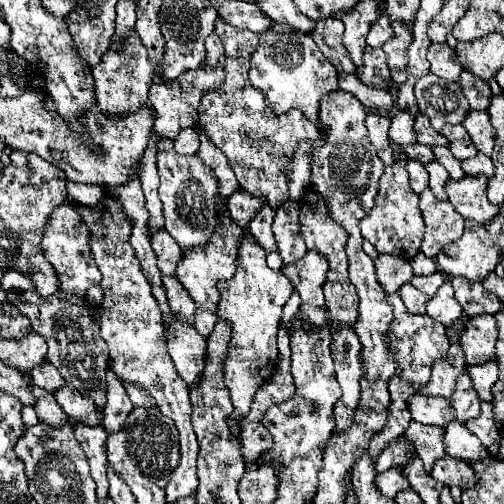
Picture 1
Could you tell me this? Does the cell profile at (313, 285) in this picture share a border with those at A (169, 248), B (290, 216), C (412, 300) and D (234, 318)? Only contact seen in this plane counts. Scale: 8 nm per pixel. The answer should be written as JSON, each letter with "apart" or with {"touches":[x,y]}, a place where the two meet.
{"A":"apart","B":{"touches":[297,261]},"C":"apart","D":{"touches":[287,278]}}

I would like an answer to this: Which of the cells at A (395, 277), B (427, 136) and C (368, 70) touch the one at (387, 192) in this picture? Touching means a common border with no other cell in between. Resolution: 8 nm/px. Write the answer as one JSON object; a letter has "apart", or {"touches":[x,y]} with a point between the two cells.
{"A":{"touches":[395,256]},"B":"apart","C":"apart"}

